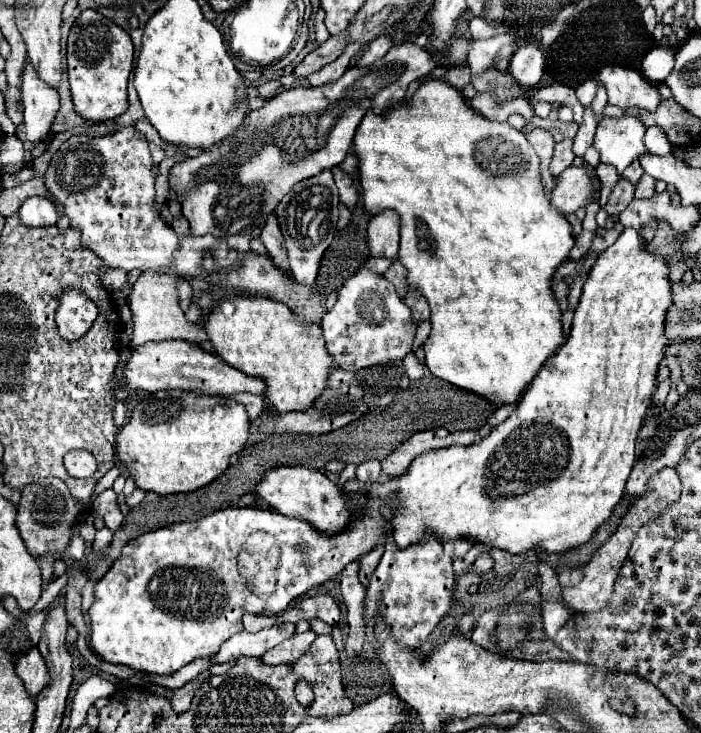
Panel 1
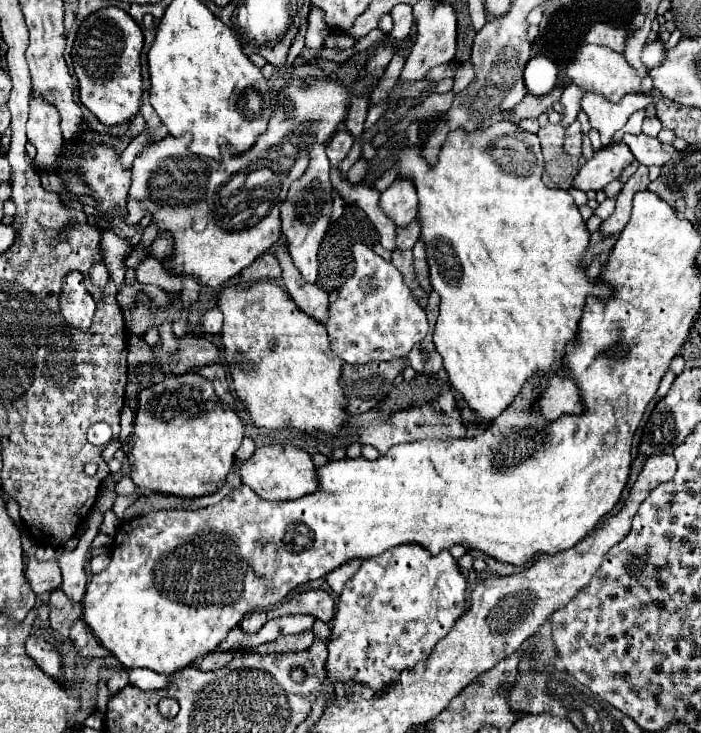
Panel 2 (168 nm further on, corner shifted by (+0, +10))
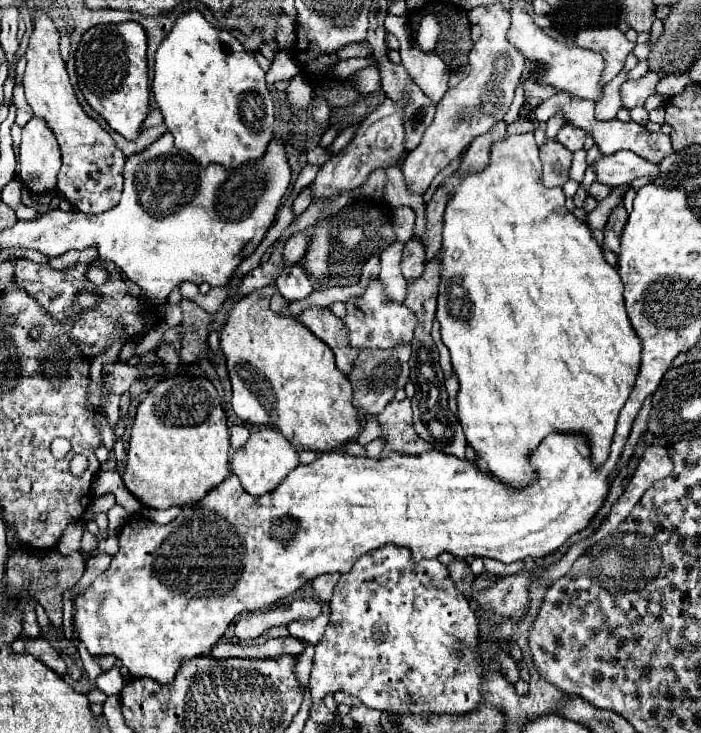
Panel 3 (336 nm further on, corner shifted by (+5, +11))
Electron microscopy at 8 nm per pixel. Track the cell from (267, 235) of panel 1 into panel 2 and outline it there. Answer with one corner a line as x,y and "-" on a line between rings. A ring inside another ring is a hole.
281,245
277,247
277,259
281,263
283,269
283,283
287,287
289,297
295,301
295,305
307,313
309,317
313,317
315,321
323,323
327,321
327,309
329,309
329,299
327,293
323,289
319,289
317,285
309,285
303,281
303,277
299,277
299,271
295,269
287,247

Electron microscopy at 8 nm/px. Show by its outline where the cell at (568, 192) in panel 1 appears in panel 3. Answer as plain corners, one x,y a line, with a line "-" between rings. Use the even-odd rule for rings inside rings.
620,150
610,156
600,156
592,166
596,168
596,180
614,188
618,184
628,184
638,176
650,176
650,178
658,176
656,164
642,160
640,156
628,150

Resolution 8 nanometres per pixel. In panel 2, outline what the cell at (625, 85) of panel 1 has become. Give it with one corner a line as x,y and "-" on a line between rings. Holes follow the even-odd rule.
587,43
581,45
581,49
573,57
573,61
567,65
567,77
571,79
571,83
581,87
583,91
595,91
595,93
603,95
607,101
613,101
613,103
619,101
627,93
635,93
641,85
639,75
625,61
625,57
621,53
613,53
609,47
587,45

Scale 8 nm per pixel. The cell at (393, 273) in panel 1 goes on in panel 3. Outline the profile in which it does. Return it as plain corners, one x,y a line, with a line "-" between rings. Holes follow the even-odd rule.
416,238
404,244
400,268
402,268
402,274
408,282
414,282
422,276
422,272
424,272
424,246

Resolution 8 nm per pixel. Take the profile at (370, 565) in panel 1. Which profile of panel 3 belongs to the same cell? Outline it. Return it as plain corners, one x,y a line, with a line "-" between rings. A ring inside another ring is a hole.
324,574
324,576
318,576
316,580
312,580
316,596
324,602
330,602
330,596
332,596
332,590
334,590
338,578
340,578
340,574

